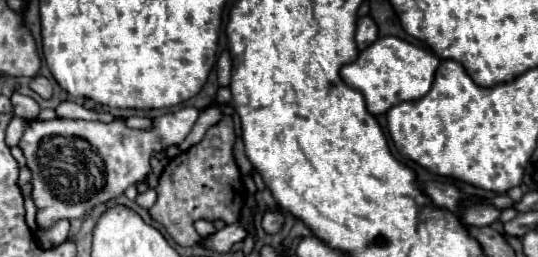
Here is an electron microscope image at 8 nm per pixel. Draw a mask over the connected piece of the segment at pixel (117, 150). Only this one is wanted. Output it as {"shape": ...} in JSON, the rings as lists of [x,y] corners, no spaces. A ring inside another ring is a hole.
{"shape":[[[194,106],[180,108],[176,112],[162,114],[158,118],[152,118],[152,126],[146,130],[132,130],[126,126],[126,118],[120,116],[108,124],[100,120],[64,120],[64,118],[54,118],[54,120],[32,120],[28,122],[18,146],[26,156],[26,164],[32,172],[32,200],[38,208],[36,212],[36,224],[40,230],[52,228],[58,220],[72,220],[72,218],[84,218],[92,208],[106,204],[118,196],[124,194],[124,190],[136,182],[142,182],[148,174],[148,160],[154,152],[162,152],[172,144],[180,144],[192,130],[194,122],[198,120],[200,110]]]}

